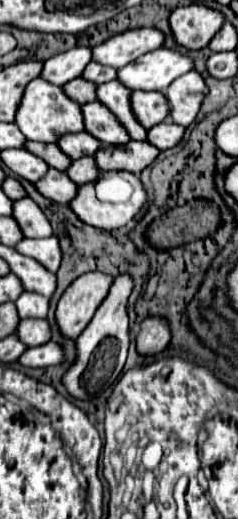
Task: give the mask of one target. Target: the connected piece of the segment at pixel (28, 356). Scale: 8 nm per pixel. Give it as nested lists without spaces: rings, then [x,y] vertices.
[[[44,343],[40,347],[26,349],[18,357],[18,363],[22,367],[48,367],[48,365],[56,365],[60,361],[62,361],[62,347],[56,343]]]

